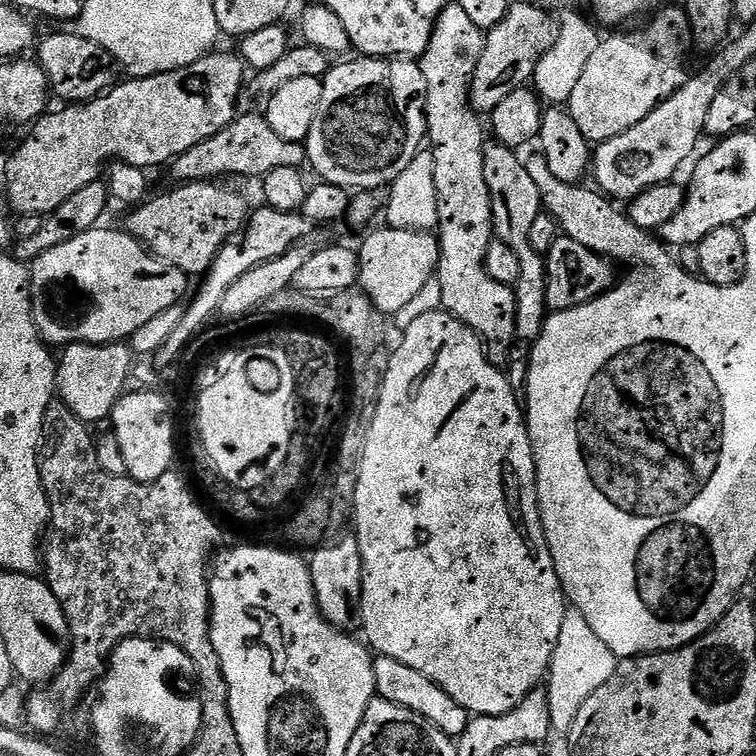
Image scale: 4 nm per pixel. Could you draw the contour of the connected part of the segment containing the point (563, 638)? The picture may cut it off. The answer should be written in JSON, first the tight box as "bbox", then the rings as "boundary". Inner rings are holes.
{"bbox":[546,607,618,734],"boundary":[[[569,607],[562,618],[562,628],[558,633],[558,646],[554,646],[552,661],[546,677],[546,691],[550,702],[550,722],[552,732],[567,734],[572,731],[574,718],[578,718],[578,710],[582,710],[582,702],[594,694],[610,678],[614,678],[618,658],[598,634],[594,634],[590,622],[578,609]]]}

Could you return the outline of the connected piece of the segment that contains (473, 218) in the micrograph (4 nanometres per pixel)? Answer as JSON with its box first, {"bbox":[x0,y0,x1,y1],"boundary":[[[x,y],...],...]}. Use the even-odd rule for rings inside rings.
{"bbox":[418,2,516,352],"boundary":[[[450,2],[436,19],[430,46],[426,48],[418,63],[426,78],[424,95],[424,117],[428,123],[426,144],[434,158],[434,190],[438,194],[438,239],[440,263],[434,278],[442,286],[442,308],[458,318],[481,340],[504,352],[516,340],[516,293],[502,282],[494,282],[484,265],[486,250],[494,238],[492,231],[492,207],[490,190],[486,186],[484,173],[484,146],[486,128],[480,125],[481,117],[472,107],[472,79],[478,70],[478,62],[484,53],[485,29],[474,26],[474,21],[462,10],[459,2]]]}

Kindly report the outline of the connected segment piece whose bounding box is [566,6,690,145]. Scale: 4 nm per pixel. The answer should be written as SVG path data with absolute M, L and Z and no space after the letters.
M664 6L648 22L645 28L636 28L633 32L616 30L613 36L605 35L590 62L586 62L586 70L582 70L582 79L574 88L574 94L570 94L566 111L574 118L574 126L578 126L593 145L604 144L630 130L630 126L638 126L650 110L688 81L690 72L684 69L688 44L690 48L686 35L690 28L687 11L683 7Z

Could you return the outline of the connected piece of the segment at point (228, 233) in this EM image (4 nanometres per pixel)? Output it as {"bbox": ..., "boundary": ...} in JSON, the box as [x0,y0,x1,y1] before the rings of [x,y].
{"bbox":[126,182,250,278],"boundary":[[[197,182],[180,184],[173,192],[164,192],[161,196],[153,195],[145,199],[139,206],[133,207],[128,216],[126,231],[128,235],[139,240],[153,256],[165,260],[184,271],[189,278],[203,277],[211,270],[219,252],[229,240],[249,223],[250,207],[232,188],[223,188],[220,182]]]}

